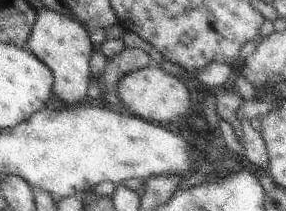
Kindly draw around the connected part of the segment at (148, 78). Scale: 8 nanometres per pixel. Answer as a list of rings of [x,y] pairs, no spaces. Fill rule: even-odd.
[[[152,63],[148,67],[124,74],[115,89],[116,95],[127,108],[128,113],[149,122],[170,123],[178,117],[190,117],[193,92],[180,80]]]

